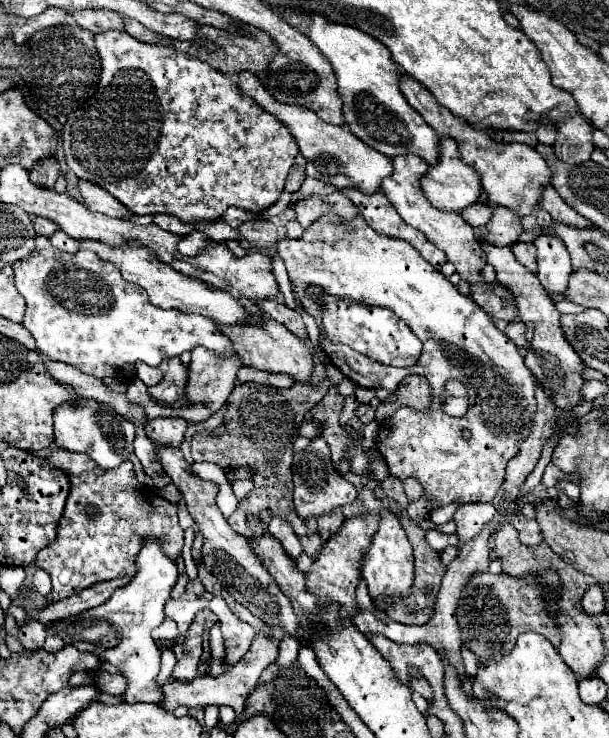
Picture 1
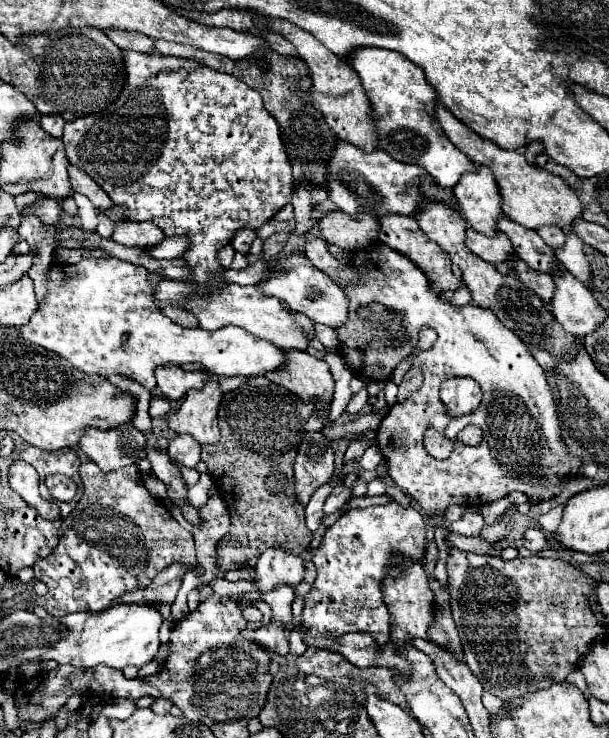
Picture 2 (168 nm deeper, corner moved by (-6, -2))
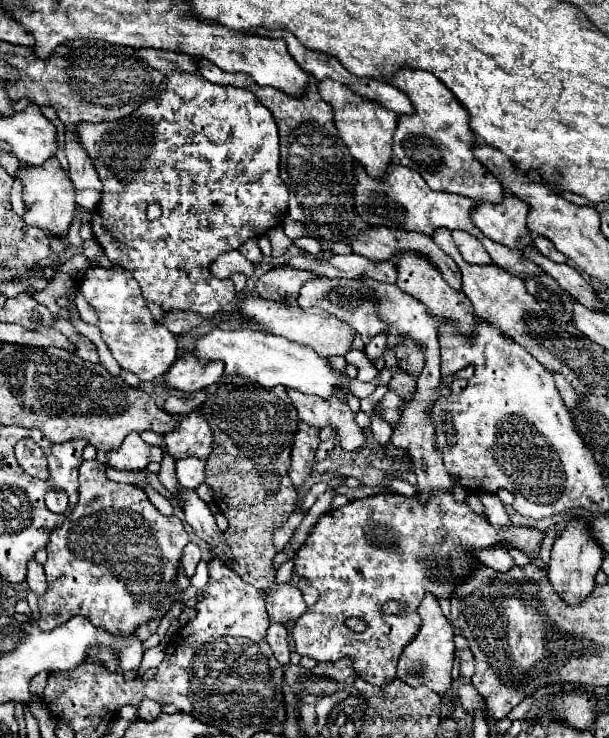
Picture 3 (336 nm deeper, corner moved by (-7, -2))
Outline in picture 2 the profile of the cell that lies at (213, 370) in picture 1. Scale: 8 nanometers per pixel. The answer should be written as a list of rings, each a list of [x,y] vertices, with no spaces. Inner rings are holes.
[[[208,380],[202,390],[190,390],[178,412],[170,414],[168,426],[176,434],[190,434],[198,444],[218,442],[218,404],[222,390],[216,380]]]

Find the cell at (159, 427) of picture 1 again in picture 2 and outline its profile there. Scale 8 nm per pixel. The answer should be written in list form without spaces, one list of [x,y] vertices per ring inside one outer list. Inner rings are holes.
[[[188,434],[174,436],[174,440],[170,440],[168,444],[168,456],[178,466],[196,468],[196,464],[200,462],[200,444]]]

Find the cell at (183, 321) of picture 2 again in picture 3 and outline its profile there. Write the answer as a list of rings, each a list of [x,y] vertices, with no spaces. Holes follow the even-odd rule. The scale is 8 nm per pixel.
[[[171,72],[171,74],[165,74],[163,92],[159,92],[155,98],[143,102],[127,118],[121,118],[121,120],[115,120],[115,122],[101,122],[101,124],[79,122],[79,124],[73,124],[73,134],[77,136],[79,144],[87,152],[87,156],[91,158],[91,162],[93,162],[93,166],[95,166],[101,182],[103,182],[101,204],[93,212],[91,228],[93,228],[95,240],[101,244],[107,258],[113,264],[121,264],[123,268],[131,270],[135,280],[139,282],[139,286],[143,290],[145,300],[159,304],[167,312],[181,310],[181,312],[199,314],[203,318],[211,318],[211,316],[223,312],[225,306],[229,306],[235,300],[237,292],[235,292],[235,286],[233,286],[231,280],[221,280],[209,270],[211,262],[215,262],[217,256],[221,256],[229,250],[237,250],[247,238],[263,236],[269,228],[281,224],[287,216],[287,198],[289,198],[289,194],[287,194],[285,182],[279,178],[279,134],[277,134],[277,124],[275,124],[273,114],[257,100],[257,96],[253,92],[249,92],[245,88],[213,84],[213,82],[207,82],[199,74]],[[153,202],[157,202],[161,206],[161,216],[151,222],[151,220],[147,220],[147,206],[153,204]]]

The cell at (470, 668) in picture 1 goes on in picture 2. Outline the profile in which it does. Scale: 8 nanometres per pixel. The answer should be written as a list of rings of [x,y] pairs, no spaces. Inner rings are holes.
[[[485,691],[482,695],[484,707],[491,715],[506,715],[506,706],[498,697]]]

